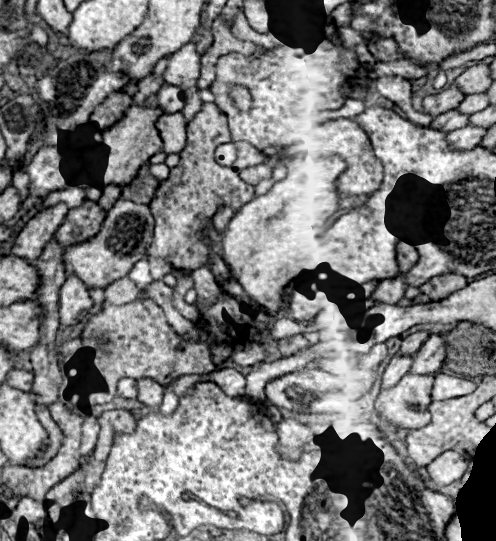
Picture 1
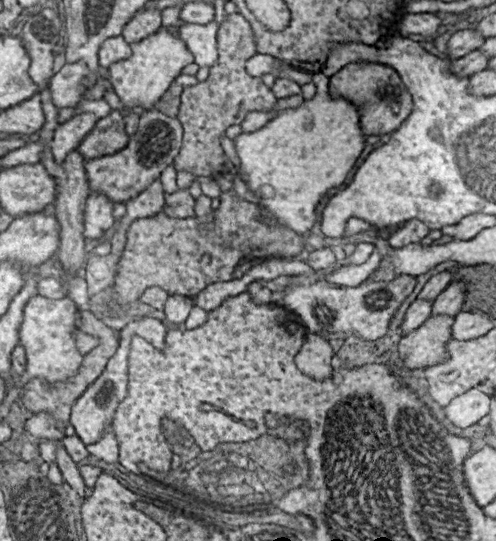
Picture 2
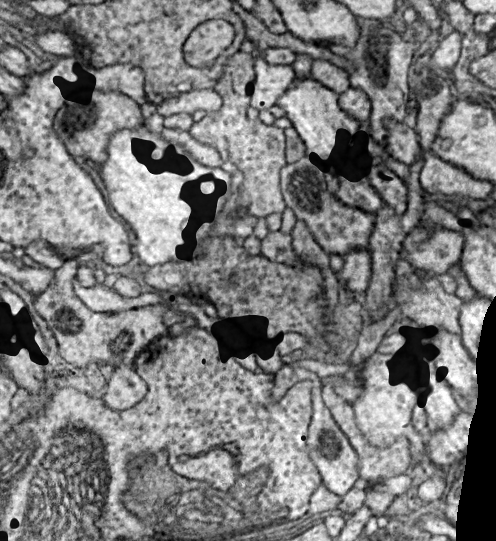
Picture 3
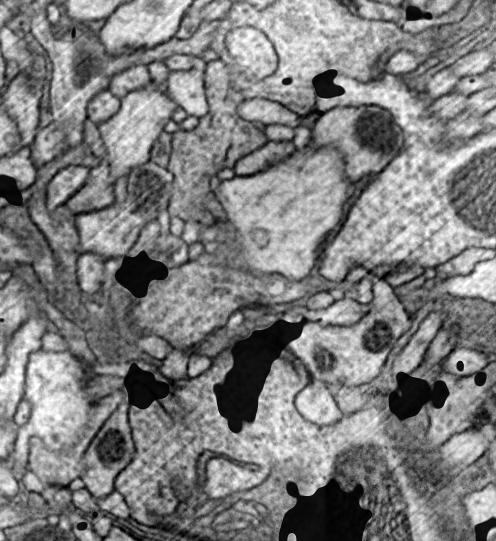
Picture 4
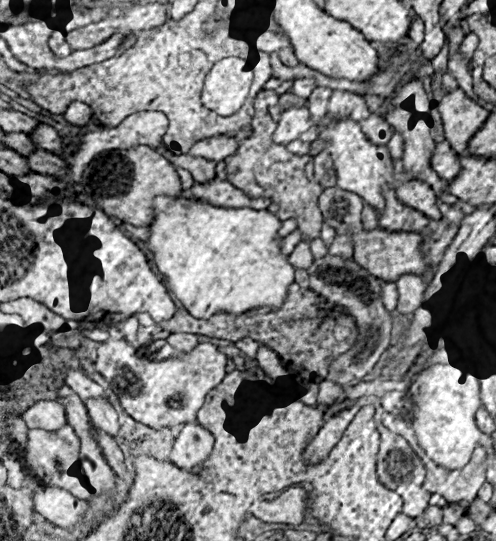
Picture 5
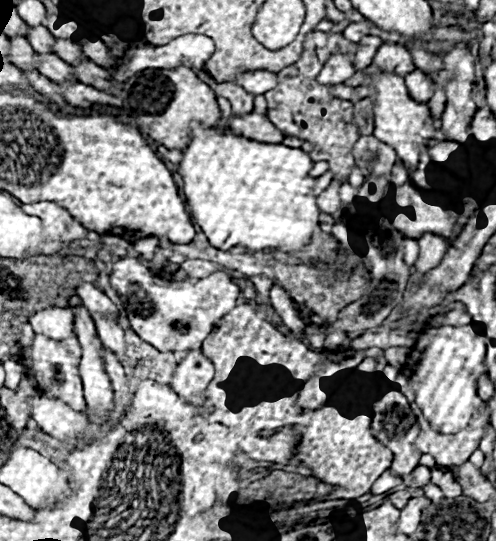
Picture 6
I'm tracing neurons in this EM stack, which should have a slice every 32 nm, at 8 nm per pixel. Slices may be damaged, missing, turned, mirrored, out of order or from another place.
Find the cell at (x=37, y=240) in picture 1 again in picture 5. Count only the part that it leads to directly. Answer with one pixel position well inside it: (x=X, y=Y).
(x=415, y=195)

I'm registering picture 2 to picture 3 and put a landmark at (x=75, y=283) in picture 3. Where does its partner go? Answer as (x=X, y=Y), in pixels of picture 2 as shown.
(x=374, y=260)

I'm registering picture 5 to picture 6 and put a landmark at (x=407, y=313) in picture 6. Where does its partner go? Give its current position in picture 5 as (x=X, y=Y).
(x=396, y=357)

